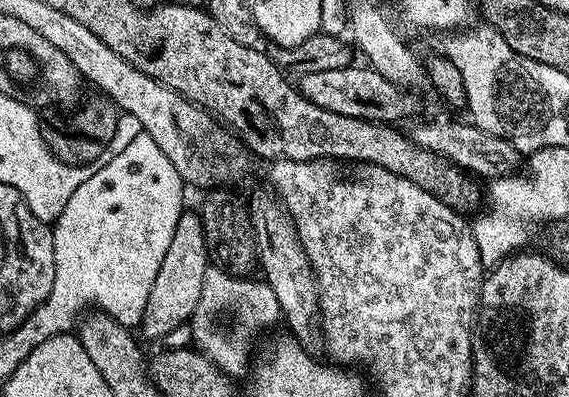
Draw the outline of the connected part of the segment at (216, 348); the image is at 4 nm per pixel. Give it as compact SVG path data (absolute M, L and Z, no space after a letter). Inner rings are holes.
M222 270L208 271L205 288L209 295L205 302L195 307L195 315L189 321L191 336L195 339L194 347L200 352L206 352L207 357L227 376L246 377L253 367L251 351L255 348L255 332L271 328L275 323L278 325L283 315L277 294L273 294L273 286L269 286L262 278L231 276ZM238 304L239 321L228 332L223 328L215 328L215 315L222 308L235 308Z

